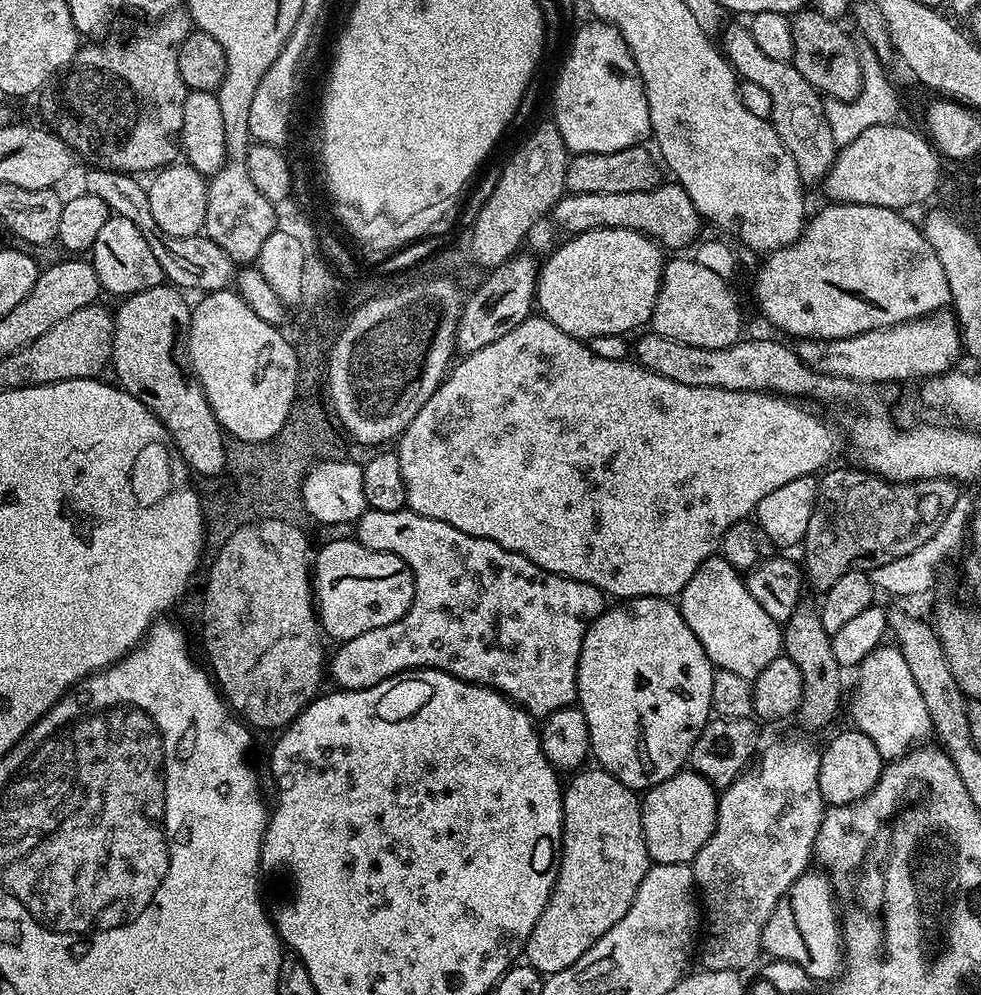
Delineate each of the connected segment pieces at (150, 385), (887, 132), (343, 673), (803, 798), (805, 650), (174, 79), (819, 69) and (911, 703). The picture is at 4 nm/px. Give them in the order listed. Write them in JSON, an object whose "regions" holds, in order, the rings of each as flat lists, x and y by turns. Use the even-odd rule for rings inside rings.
{"regions":[[[161,286,142,290,127,297,120,309,115,309,114,338,112,339,111,367,116,367,119,387,129,392,138,402,142,402,164,424,174,446,180,451,180,457,189,473,216,478,223,473,226,462,226,433,221,428,210,402,206,398,200,380,192,371,192,362,188,359,188,331,192,321,192,308,184,301,185,293,172,286]],[[896,122,870,126,837,151,836,160,822,181,829,201,908,210,904,208,937,195,942,179,941,157,923,135,899,126]],[[407,507,402,510,374,510,368,508,360,515,359,520,355,521,355,528,354,539,359,544,366,546,370,550,394,554,398,558,402,558,402,562,406,562,406,566,410,566,412,577,416,579,416,593,412,599,412,607,406,610,406,614,401,620,390,622,390,626,385,628,370,630,353,640,343,641,337,647,340,649,333,656,331,653,330,680,332,676,333,682,336,683,333,685,337,689,353,692,354,690,374,686,383,680,389,680,391,676,408,674,413,670,437,668,439,672,449,672,451,676,457,676,459,680,465,680,471,684,482,684,486,688,492,688,494,691,500,692,502,695,507,696,509,700,520,705,533,718,543,718,552,712,558,711,559,708,571,708,577,703,576,671,578,670,578,658,582,650,582,642,593,622,606,611,606,603,604,604,604,600,606,601,605,593,599,592,594,586,590,586,586,582,578,582,554,574,550,570,542,570,542,566,530,562,530,558,526,558,522,554,514,554,510,550,498,546,498,542,490,542,486,538,462,534,462,530,458,530,446,522,426,518]],[[800,736,766,748,747,771,719,793,716,830,690,865,697,889,704,891,702,908,706,913,708,941,703,941,702,950,704,946,703,967,708,970,745,970,762,956,762,934,774,906,788,893,793,882,809,871,814,860,818,830,826,811,818,790,821,749]],[[801,602,782,628,782,652,802,670,802,702,798,721,804,728,824,728,840,712,840,695,844,692,844,676,831,650,832,637,822,626,820,609,815,603]],[[184,10,169,12,167,16,159,17,155,22,157,24,149,30,148,36,132,36,125,44,92,44,89,48,88,45,81,47,67,71,57,75,39,93,40,112,44,115,45,120,43,120,43,123,59,140,66,142,68,149,79,159,81,156,82,159,89,160,89,165,97,168,108,168,112,172,126,172,129,174,148,172,147,174,152,174,159,169,168,167,177,159,178,149,180,148,180,131,182,130,182,106,186,106,186,98,189,93,187,85,184,84,182,76,179,74,178,54,179,47,182,46,183,40,194,30,194,25,191,16]],[[805,6,791,17,794,34,794,54,791,58,799,74,825,97,834,100,854,100,863,90,862,52,856,49,839,19]],[[879,646,874,649,873,652,859,664,858,673,860,673,860,677,856,680,856,693,852,696,852,720,856,723,853,724,855,731,866,734,866,738,870,738,870,742,874,742,874,746,878,746,878,754,885,760,885,762,896,762,899,761,900,757,908,755,913,745,923,741,920,739,922,739,924,735,929,735,929,733,932,732,932,723,928,717,926,702,922,702,922,690,918,690,918,682,914,682,914,674,910,674,910,666,906,666,906,658,902,658,899,647,886,647,887,646]]]}

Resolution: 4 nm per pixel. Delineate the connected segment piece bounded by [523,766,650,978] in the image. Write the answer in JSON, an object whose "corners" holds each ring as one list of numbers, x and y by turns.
{"corners":[[599,766,590,768,577,771,563,789,564,837,558,853,556,881,538,922,534,922,534,930,530,930,530,938,524,944,526,963,548,978,574,966,574,962,578,962,578,958,582,958,582,954,586,954,586,950,590,950,590,946,594,946,594,942,598,942,598,938,602,938,602,934,630,910,634,894,638,894,638,886,642,886,642,878,646,878,650,867,642,830,641,797,618,782,614,774]]}

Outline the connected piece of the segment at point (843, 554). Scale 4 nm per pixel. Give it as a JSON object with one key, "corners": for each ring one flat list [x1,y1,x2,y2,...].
{"corners":[[859,466,851,467,833,467,819,477,814,514,810,514,810,526,806,526,806,534,802,541,807,583,811,587,813,584,820,594,828,592,830,586,834,586,834,582,838,582,842,574,853,571,854,566,878,568,913,554,914,550,918,550,924,542,934,537,935,531,942,526,943,520,950,514,951,508,962,493,961,485,954,480,897,482,887,480,884,476,876,476,873,472,866,472]]}

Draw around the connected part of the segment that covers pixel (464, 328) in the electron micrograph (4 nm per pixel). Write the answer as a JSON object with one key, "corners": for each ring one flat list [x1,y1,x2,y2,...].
{"corners":[[517,254,512,259,491,269,488,276,472,293,467,293,460,310,460,321,456,327,456,346,461,353,467,354,498,342,502,334,510,334,514,326,533,315,536,304,537,261,525,254]]}

